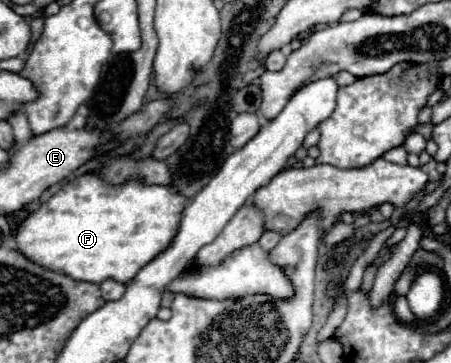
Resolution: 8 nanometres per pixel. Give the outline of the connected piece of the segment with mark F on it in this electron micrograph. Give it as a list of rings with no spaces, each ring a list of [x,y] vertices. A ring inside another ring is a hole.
[[[82,174],[82,176],[74,178],[74,180],[68,180],[46,204],[40,206],[40,210],[30,214],[20,224],[20,228],[16,232],[16,246],[28,260],[34,260],[36,264],[42,264],[42,266],[46,266],[50,270],[64,272],[64,274],[68,274],[74,280],[84,280],[84,282],[92,282],[92,284],[102,284],[104,280],[116,280],[116,282],[122,282],[122,284],[130,284],[134,280],[134,276],[140,272],[142,266],[146,266],[150,260],[154,260],[158,254],[162,254],[172,244],[174,236],[178,234],[178,226],[180,226],[180,218],[182,218],[184,206],[186,206],[186,196],[174,192],[170,186],[158,186],[158,184],[150,186],[150,184],[144,184],[140,180],[132,180],[132,178],[122,182],[122,184],[108,184],[98,174]]]

